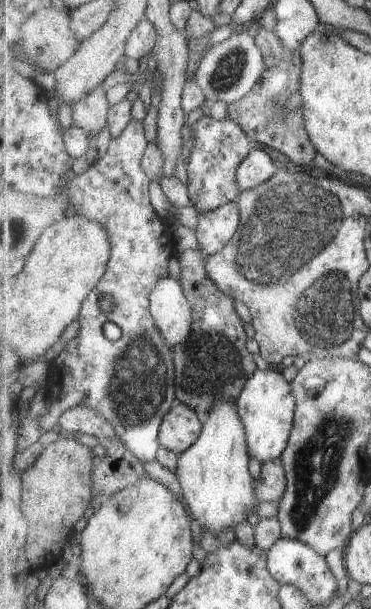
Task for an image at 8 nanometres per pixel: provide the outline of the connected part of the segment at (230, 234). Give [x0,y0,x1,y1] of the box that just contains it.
[196,200,241,256]

